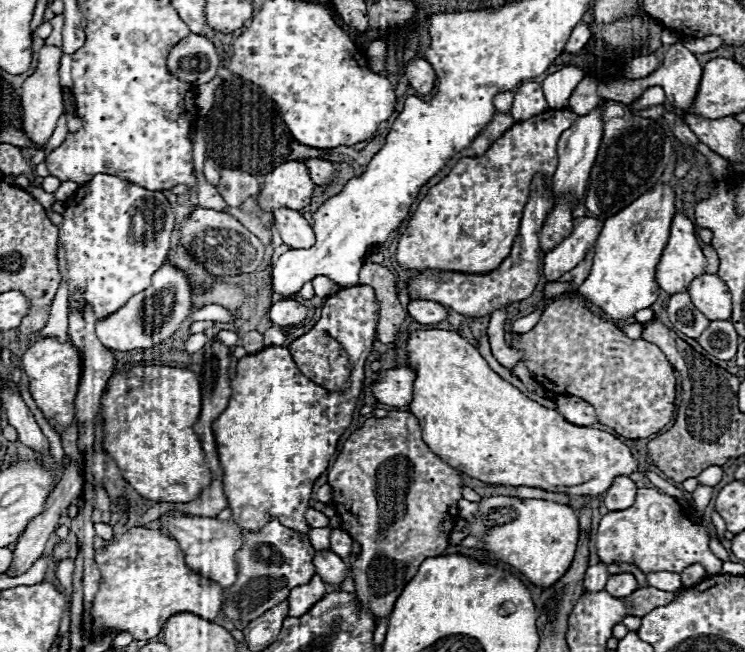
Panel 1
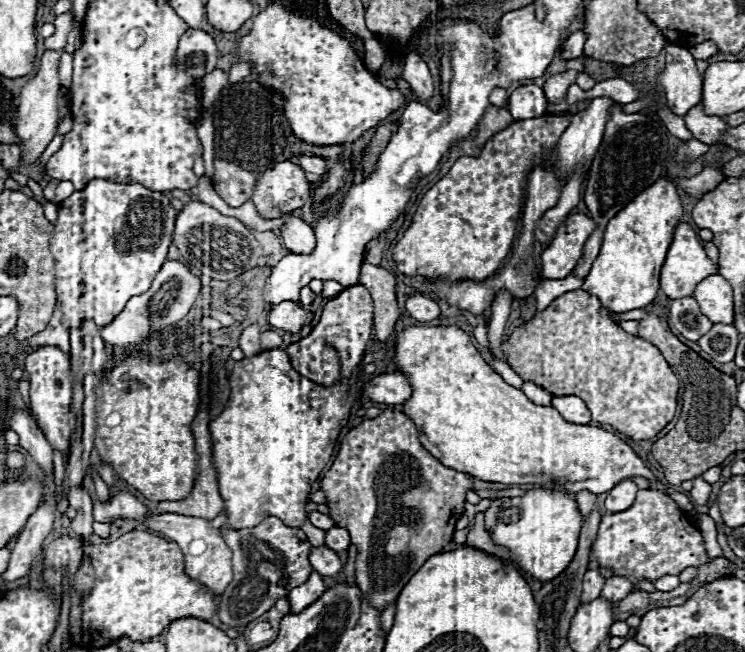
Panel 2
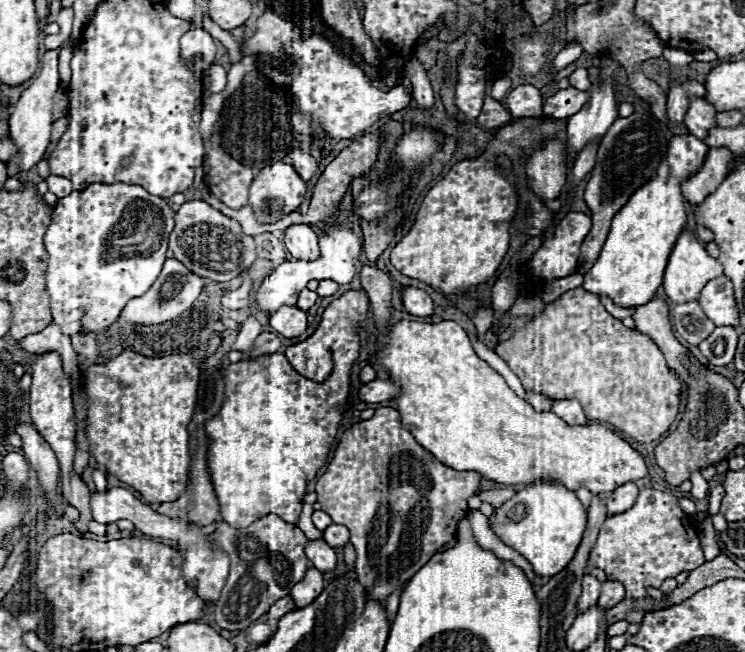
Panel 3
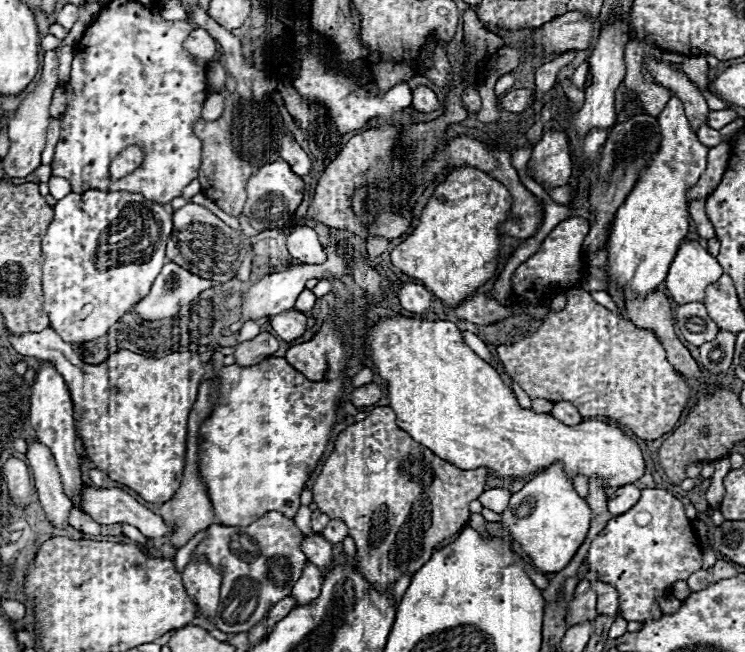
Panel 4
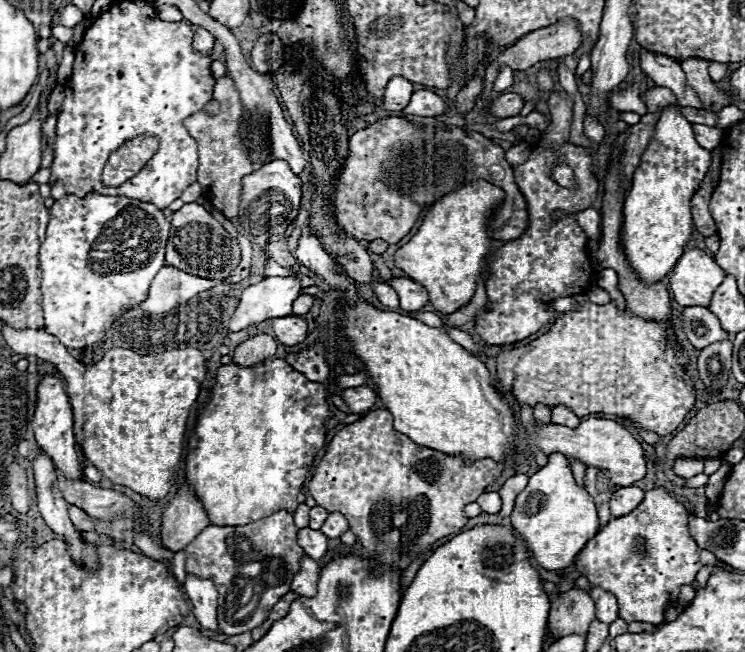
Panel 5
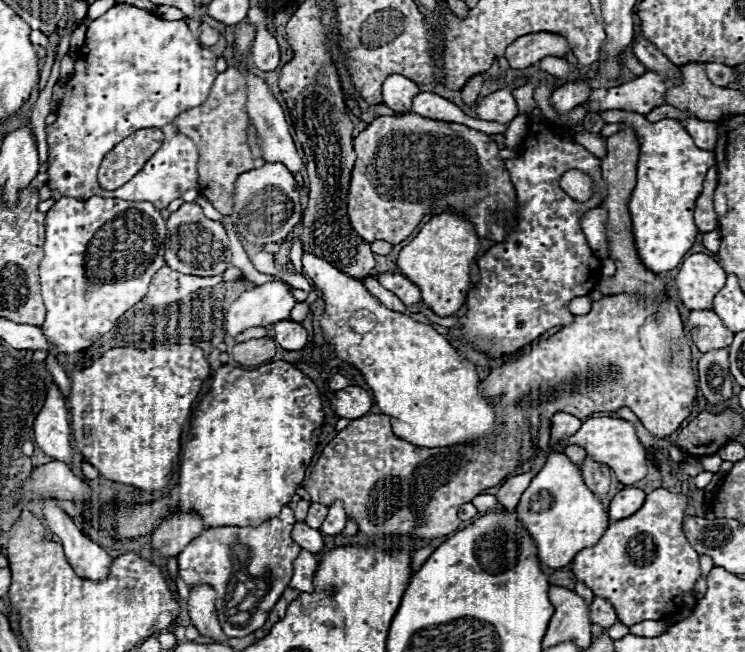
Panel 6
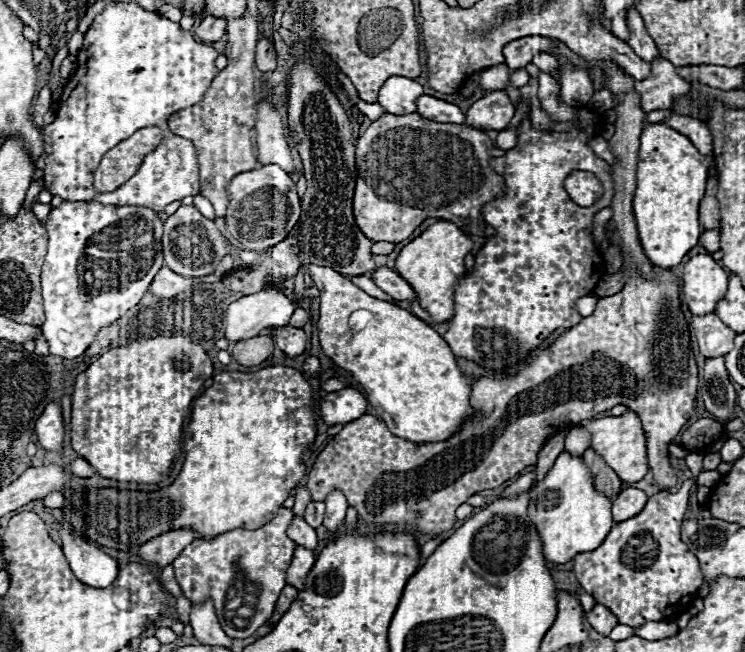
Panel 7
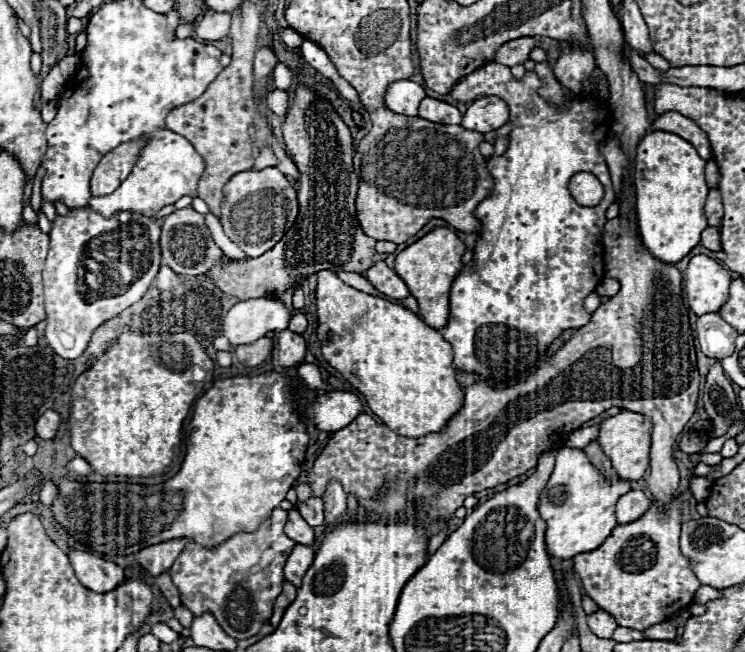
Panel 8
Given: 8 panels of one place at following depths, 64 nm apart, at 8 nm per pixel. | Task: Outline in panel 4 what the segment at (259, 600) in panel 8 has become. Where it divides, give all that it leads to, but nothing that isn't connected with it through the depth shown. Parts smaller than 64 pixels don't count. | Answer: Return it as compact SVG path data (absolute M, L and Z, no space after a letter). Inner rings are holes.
M268 512L244 528L222 524L206 528L206 536L192 550L192 558L204 558L222 572L220 604L214 618L218 630L226 634L248 632L264 614L268 614L274 602L292 590L292 584L302 574L302 564L306 562L306 554L300 550L302 536L304 534L294 520L280 512Z

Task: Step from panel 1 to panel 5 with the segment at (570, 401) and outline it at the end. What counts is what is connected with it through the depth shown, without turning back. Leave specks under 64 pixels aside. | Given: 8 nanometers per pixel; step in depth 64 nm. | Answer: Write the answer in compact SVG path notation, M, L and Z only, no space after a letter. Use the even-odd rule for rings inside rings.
M556 406L552 410L552 424L558 424L558 426L568 426L568 428L576 428L582 420L570 412L566 406Z

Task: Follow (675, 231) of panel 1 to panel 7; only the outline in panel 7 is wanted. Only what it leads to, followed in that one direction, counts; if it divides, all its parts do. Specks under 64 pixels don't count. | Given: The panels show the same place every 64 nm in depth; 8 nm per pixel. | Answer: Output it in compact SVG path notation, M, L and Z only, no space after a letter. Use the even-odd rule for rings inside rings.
M698 254L688 260L688 264L682 270L682 300L688 304L692 314L708 314L708 310L716 310L716 302L724 298L728 290L728 272L708 254Z

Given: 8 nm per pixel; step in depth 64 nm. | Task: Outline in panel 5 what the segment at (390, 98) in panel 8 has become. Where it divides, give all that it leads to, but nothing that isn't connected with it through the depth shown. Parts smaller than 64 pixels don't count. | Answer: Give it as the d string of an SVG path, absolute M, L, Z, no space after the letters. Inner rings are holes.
M394 76L388 84L386 84L386 92L384 92L384 100L380 102L380 108L384 110L404 110L410 102L414 88L412 82L402 78L402 76Z

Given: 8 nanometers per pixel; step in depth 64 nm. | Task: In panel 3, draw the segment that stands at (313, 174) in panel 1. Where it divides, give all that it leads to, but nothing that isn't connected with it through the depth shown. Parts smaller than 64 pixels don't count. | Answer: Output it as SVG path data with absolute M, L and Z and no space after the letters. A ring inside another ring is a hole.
M290 148L286 156L290 158L290 164L296 168L296 172L298 172L304 180L310 180L310 178L316 174L318 162L316 162L310 154L302 152L300 148Z

